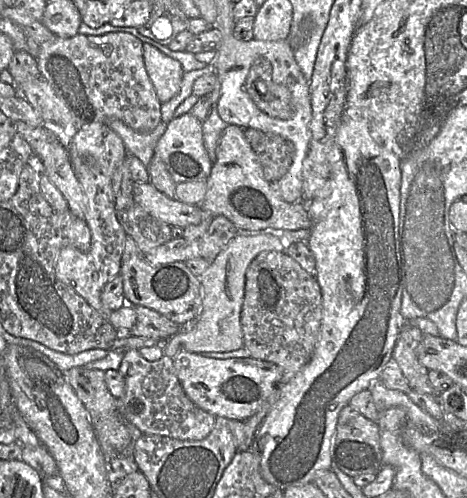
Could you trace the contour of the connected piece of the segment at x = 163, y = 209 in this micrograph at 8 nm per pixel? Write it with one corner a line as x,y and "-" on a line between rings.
149,181
133,183
132,196
134,203
171,226
185,228
210,219
200,205
191,205
170,198
157,190

